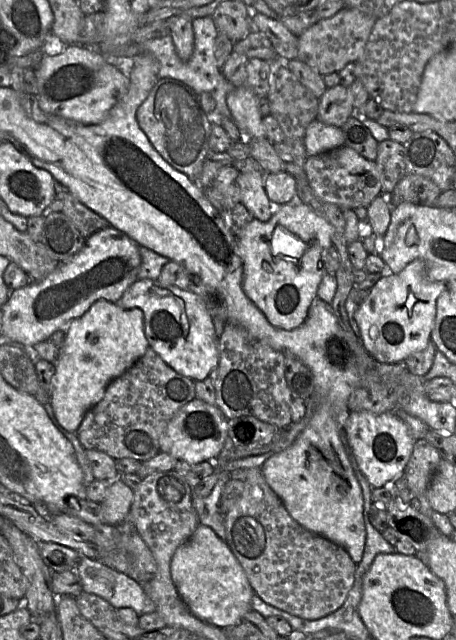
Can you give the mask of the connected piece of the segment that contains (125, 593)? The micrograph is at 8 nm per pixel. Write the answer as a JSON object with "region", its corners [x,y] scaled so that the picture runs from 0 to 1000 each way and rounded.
{"region":[[[178,867],[167,895],[182,923],[224,933],[254,952],[283,948],[305,963],[342,955],[314,914],[215,873]]]}

